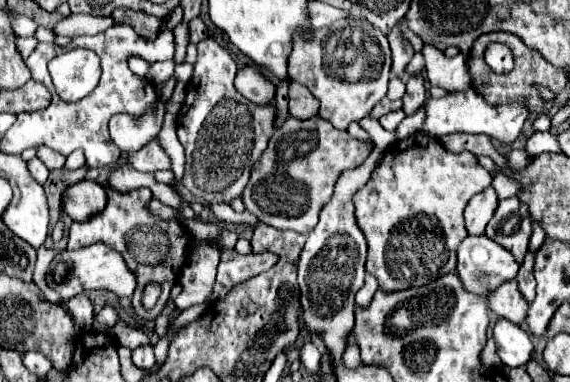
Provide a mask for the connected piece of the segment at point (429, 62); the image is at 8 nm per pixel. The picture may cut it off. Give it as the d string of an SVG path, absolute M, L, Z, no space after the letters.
M423 46L427 78L431 86L441 86L447 90L469 90L471 78L467 72L467 56L457 54L455 58L445 56L445 52L437 50L435 46Z

